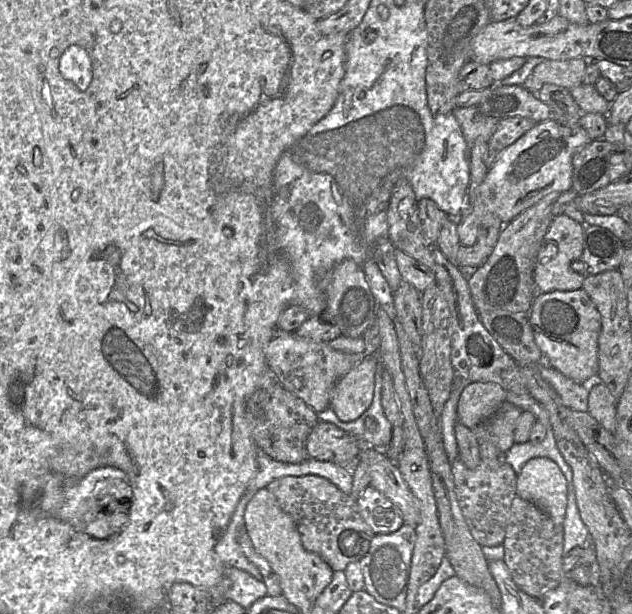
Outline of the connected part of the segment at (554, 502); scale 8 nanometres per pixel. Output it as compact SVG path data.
M533 458L517 478L517 495L543 510L562 526L568 502L568 483L560 467L549 458Z

